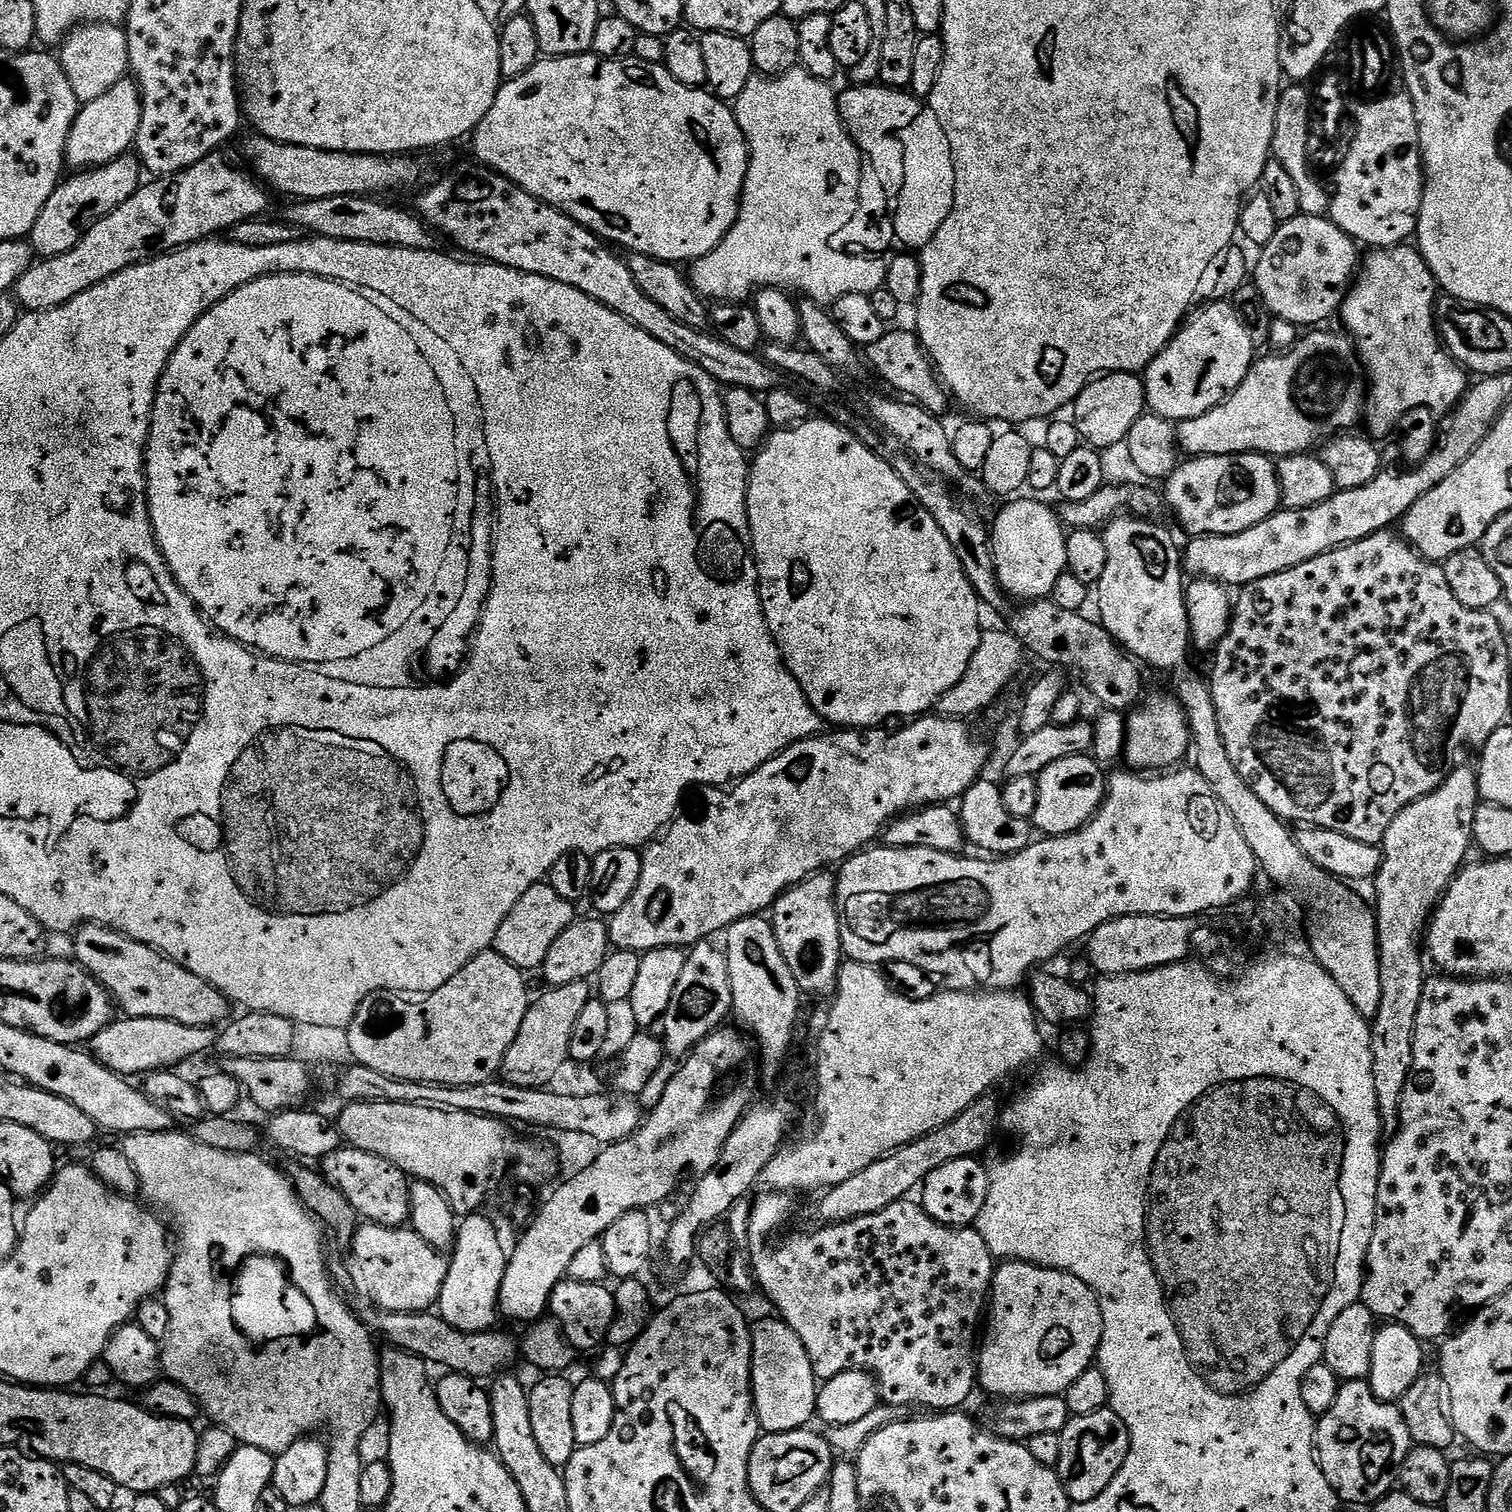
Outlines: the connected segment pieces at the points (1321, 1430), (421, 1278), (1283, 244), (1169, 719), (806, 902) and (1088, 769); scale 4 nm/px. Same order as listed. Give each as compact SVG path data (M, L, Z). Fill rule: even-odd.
M1367 1380L1341 1385L1334 1406L1316 1425L1316 1451L1320 1469L1341 1501L1371 1506L1397 1487L1400 1467L1414 1445L1399 1407L1380 1400Z
M364 1222L356 1229L352 1247L366 1292L379 1311L426 1312L439 1303L449 1261L439 1249L430 1246L411 1228Z
M1298 215L1292 220L1285 220L1280 225L1280 229L1274 234L1274 238L1270 238L1268 244L1263 245L1260 256L1260 261L1255 261L1254 264L1254 283L1256 285L1256 295L1268 307L1268 311L1272 313L1273 317L1278 320L1285 320L1286 322L1294 322L1298 326L1320 326L1323 320L1328 320L1331 316L1335 317L1339 313L1340 307L1344 305L1344 297L1348 295L1348 289L1352 286L1352 281L1358 272L1358 265L1361 263L1361 253L1358 251L1358 245L1352 237L1347 236L1342 229L1335 224L1335 222L1328 216L1306 216Z
M1175 695L1152 696L1143 706L1137 707L1127 717L1128 729L1124 743L1123 763L1132 770L1172 770L1181 763L1184 755L1189 755L1192 731L1183 706Z
M825 870L808 877L801 884L795 884L776 899L770 909L770 919L778 938L778 946L782 950L782 958L786 958L786 966L790 966L790 974L794 974L801 993L831 997L836 990L836 980L840 976L842 963L840 911L836 909L836 876Z
M1091 755L1050 762L1038 777L1038 810L1034 824L1045 837L1077 832L1095 816L1106 795L1106 772Z

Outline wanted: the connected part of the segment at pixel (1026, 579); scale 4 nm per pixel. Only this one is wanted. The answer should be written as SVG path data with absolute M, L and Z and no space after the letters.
M1014 498L996 516L990 526L990 547L995 560L1000 588L1018 602L1051 597L1061 574L1067 571L1065 542L1067 531L1059 513L1033 498Z

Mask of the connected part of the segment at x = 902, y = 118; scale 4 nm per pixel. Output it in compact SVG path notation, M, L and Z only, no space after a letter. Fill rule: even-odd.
M877 82L863 86L848 86L845 92L838 96L840 102L840 116L848 127L848 133L856 141L867 162L880 160L878 154L886 153L886 144L893 146L894 134L903 133L906 126L911 125L917 117L921 97L912 95L911 91L898 88L885 88ZM884 146L884 148L882 148Z

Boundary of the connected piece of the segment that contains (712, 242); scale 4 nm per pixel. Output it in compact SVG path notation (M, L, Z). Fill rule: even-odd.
M585 54L537 60L534 67L526 70L526 74L501 83L486 118L482 118L482 122L472 133L470 143L473 154L477 156L473 157L483 167L492 169L499 176L505 176L510 182L526 190L526 194L546 202L559 212L565 212L609 245L621 244L622 247L628 248L629 253L641 252L655 260L664 260L677 266L702 259L720 245L722 238L726 238L726 234L736 224L740 195L748 173L748 143L744 141L735 111L725 101L712 95L711 91L682 86L682 82L671 76L663 64L642 62L635 58L603 60L601 56Z

